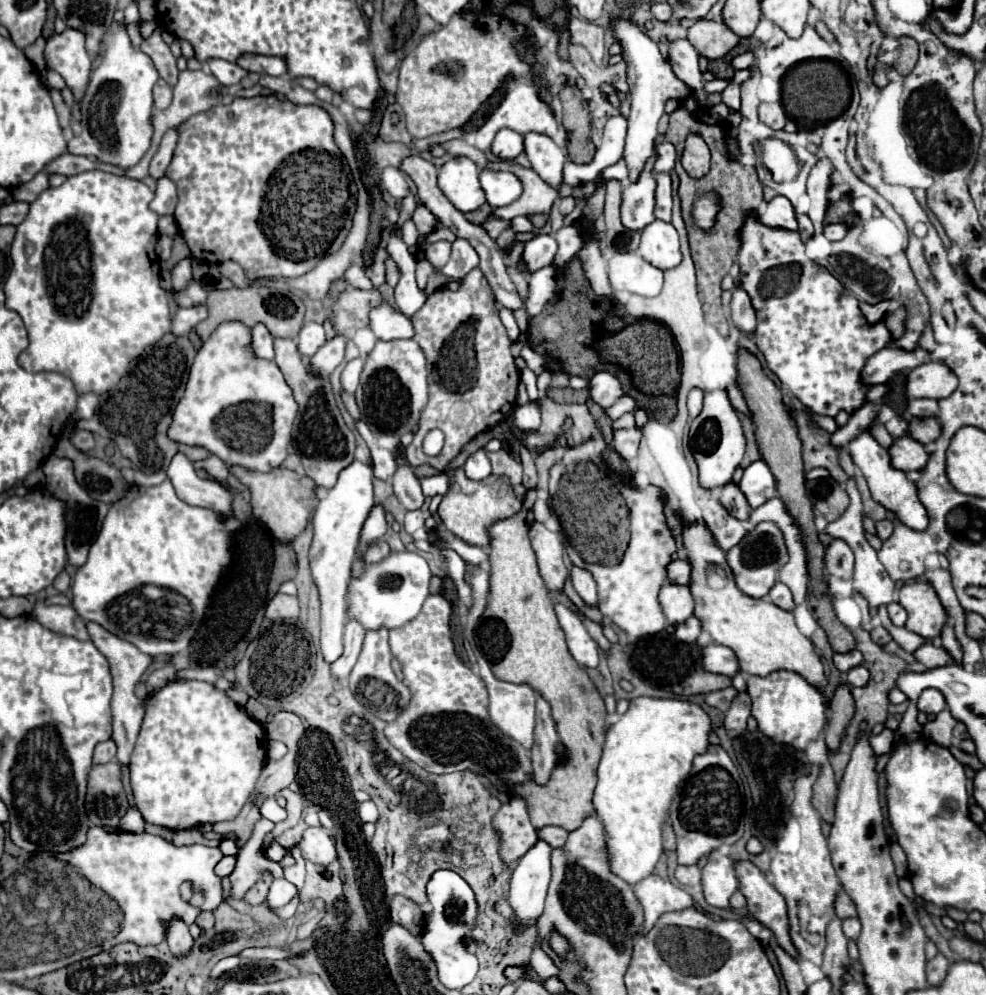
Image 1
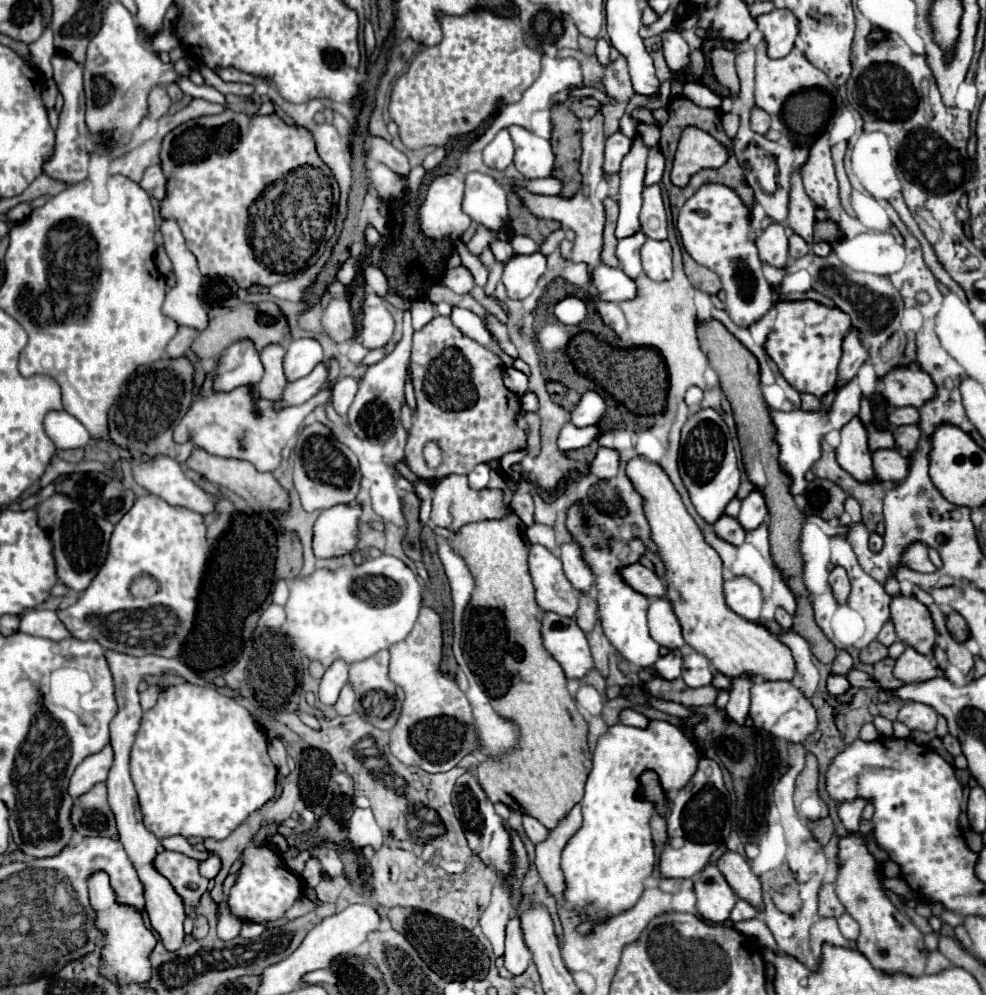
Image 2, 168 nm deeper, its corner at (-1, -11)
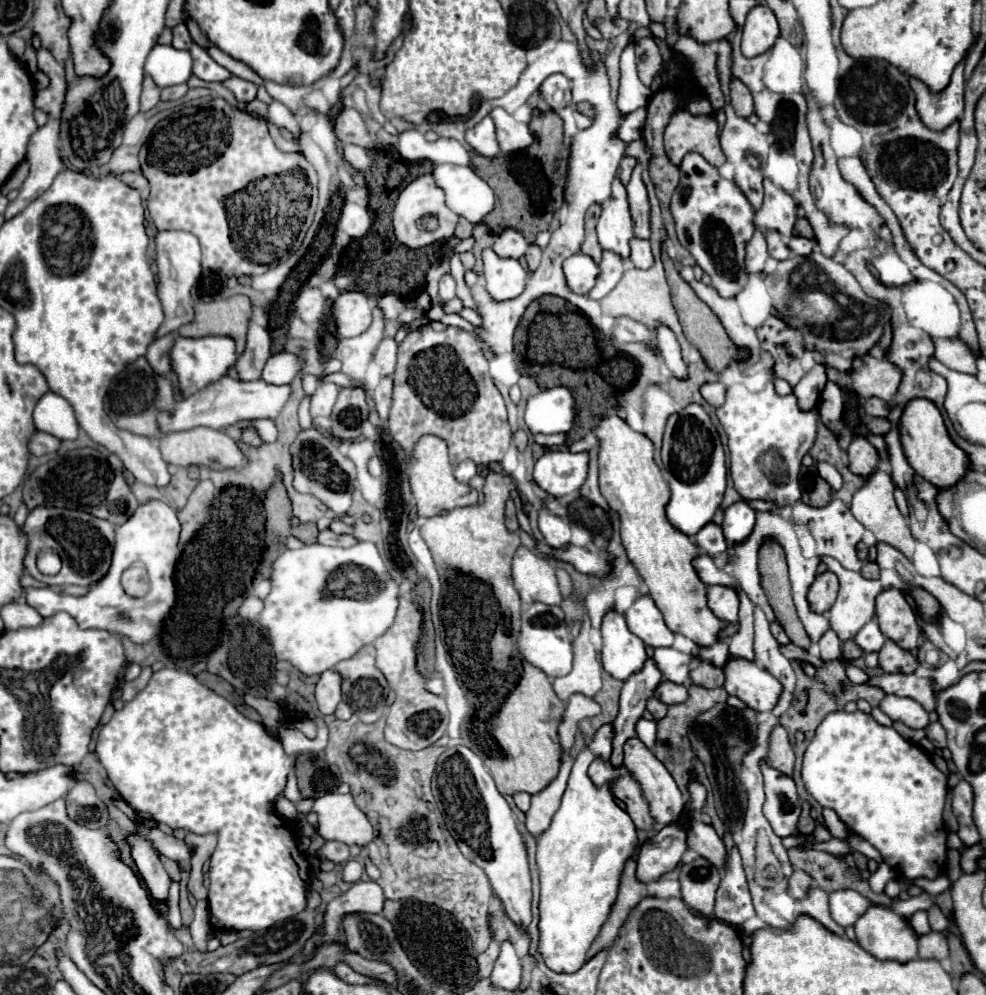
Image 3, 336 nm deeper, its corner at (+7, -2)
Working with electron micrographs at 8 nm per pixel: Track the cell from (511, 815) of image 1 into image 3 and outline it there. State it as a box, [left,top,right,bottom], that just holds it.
[476,940,500,978]

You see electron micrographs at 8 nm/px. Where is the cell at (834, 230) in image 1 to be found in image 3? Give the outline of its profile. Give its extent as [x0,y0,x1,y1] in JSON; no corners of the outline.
[788,236,814,256]

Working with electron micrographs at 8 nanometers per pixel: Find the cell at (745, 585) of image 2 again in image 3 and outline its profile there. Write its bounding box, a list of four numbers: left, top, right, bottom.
[708,588,738,624]

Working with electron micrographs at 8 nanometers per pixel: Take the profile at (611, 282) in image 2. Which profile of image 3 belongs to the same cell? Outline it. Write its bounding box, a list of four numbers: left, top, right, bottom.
[562,254,598,294]

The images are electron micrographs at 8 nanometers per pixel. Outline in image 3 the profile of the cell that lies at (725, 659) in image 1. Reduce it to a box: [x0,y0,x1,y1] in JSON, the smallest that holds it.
[652,648,692,684]

